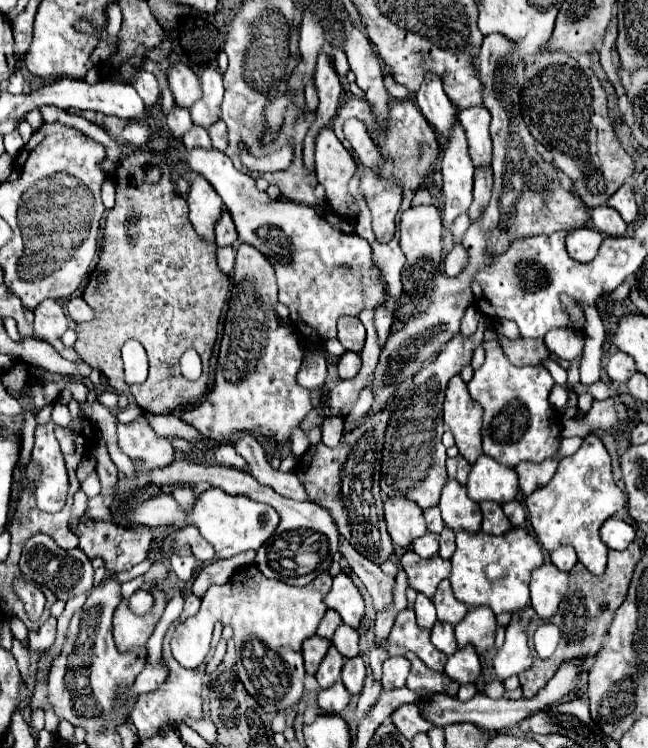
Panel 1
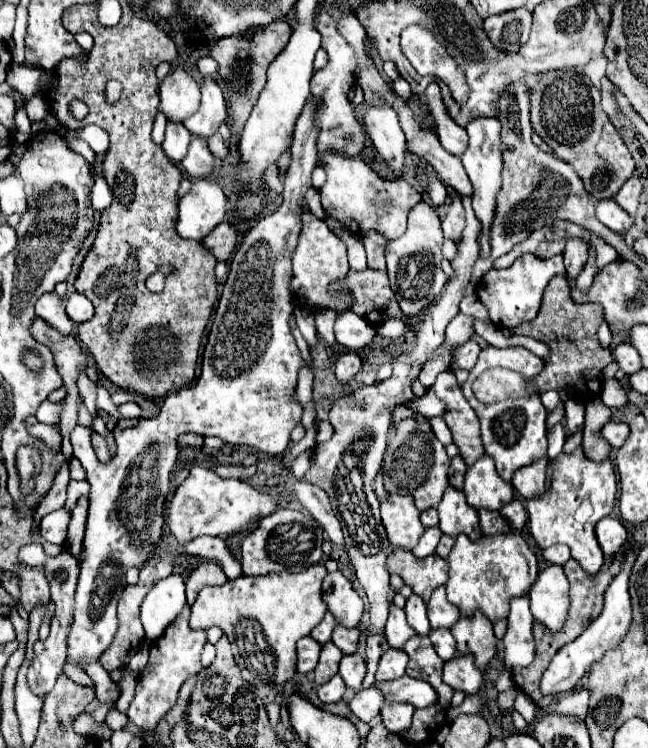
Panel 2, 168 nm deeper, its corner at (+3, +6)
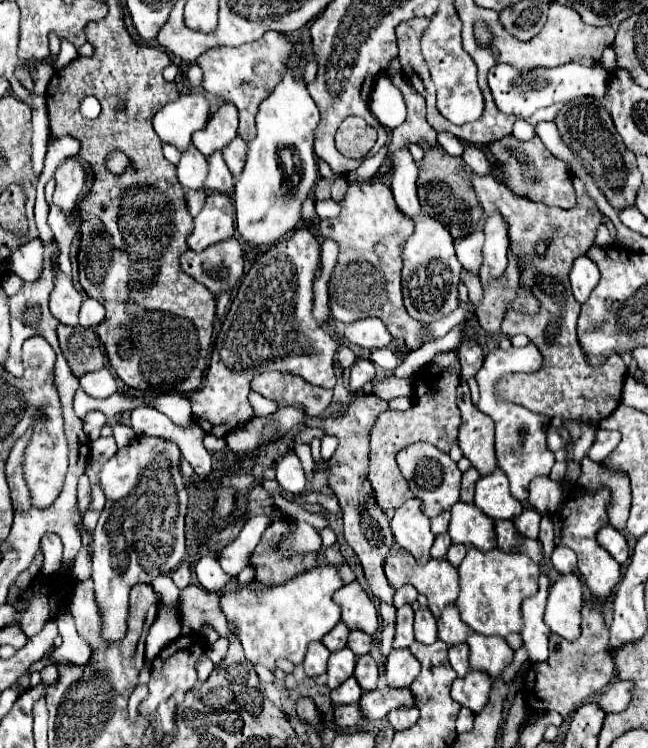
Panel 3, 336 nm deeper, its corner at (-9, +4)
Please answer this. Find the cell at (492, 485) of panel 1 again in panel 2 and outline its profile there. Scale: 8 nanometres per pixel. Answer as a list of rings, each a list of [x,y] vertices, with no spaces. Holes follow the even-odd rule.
[[[482,456],[466,470],[464,496],[466,502],[476,510],[500,510],[514,498],[514,488],[498,478],[494,460],[490,456]]]

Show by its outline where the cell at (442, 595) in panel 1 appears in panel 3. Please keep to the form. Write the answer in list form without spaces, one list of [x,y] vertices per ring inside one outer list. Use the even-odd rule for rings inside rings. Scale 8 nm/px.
[[[448,604],[442,616],[438,618],[438,638],[444,640],[446,644],[458,644],[458,642],[464,642],[468,634],[470,630],[468,626],[464,626],[464,622],[460,622],[460,614],[456,606]]]

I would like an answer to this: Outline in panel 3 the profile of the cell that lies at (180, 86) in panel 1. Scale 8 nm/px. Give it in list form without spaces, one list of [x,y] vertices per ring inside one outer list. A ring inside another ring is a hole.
[[[202,92],[180,94],[154,116],[154,130],[162,142],[174,144],[182,152],[188,148],[190,136],[206,126],[208,116],[210,108]]]

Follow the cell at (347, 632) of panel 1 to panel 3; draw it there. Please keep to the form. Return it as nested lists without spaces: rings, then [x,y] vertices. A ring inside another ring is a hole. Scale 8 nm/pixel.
[[[360,630],[350,632],[350,636],[348,636],[348,648],[350,648],[356,656],[368,654],[368,652],[370,652],[370,646],[372,646],[372,636],[368,636],[368,634],[360,632]]]

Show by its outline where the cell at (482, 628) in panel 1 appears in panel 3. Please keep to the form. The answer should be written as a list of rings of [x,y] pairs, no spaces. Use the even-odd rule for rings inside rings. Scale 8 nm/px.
[[[470,634],[466,638],[470,646],[470,668],[498,676],[514,656],[514,650],[506,644],[504,638],[484,638],[482,634]]]

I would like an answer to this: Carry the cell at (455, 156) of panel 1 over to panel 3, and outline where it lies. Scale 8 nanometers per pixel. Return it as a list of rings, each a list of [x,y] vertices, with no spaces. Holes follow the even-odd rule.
[[[480,226],[476,230],[472,230],[468,236],[458,238],[454,242],[456,246],[456,256],[460,260],[460,264],[470,270],[470,272],[478,272],[480,264],[482,264],[482,247],[484,244],[484,232]]]

